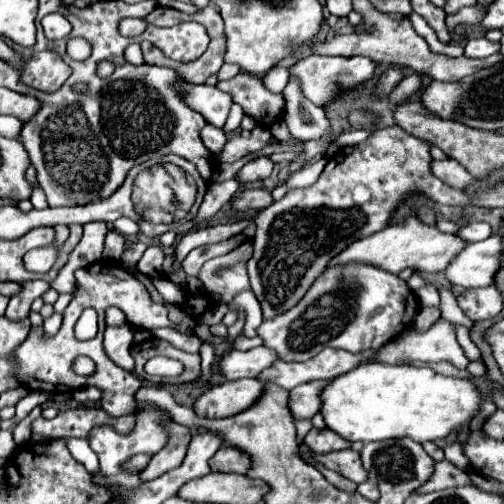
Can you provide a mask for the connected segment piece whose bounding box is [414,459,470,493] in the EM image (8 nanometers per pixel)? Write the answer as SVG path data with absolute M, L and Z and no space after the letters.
M442 459L434 465L434 473L432 477L422 485L418 487L414 493L430 493L430 491L438 491L438 489L446 489L446 487L452 487L452 485L466 485L470 483L466 471L458 469L456 465L452 465L450 461Z

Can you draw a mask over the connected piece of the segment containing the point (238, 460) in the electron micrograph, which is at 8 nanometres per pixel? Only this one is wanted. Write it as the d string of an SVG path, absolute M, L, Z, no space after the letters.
M222 445L216 455L210 459L210 469L212 471L220 471L220 473L240 473L246 475L248 469L252 467L250 457L236 449L236 447L226 447Z

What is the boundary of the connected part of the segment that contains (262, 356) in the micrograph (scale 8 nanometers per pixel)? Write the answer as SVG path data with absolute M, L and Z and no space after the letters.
M254 347L250 351L228 351L218 361L218 373L224 379L244 379L244 377L258 377L266 367L276 361L276 353L272 349Z

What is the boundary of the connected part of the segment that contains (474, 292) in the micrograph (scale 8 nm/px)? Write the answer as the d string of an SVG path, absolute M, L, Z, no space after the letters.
M494 287L484 289L468 289L456 295L456 301L464 315L472 321L492 319L502 311L502 297Z

